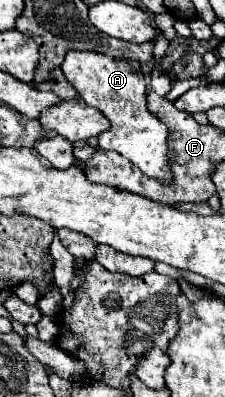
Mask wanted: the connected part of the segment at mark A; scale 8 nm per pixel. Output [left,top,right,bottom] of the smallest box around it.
[60,50,174,186]

